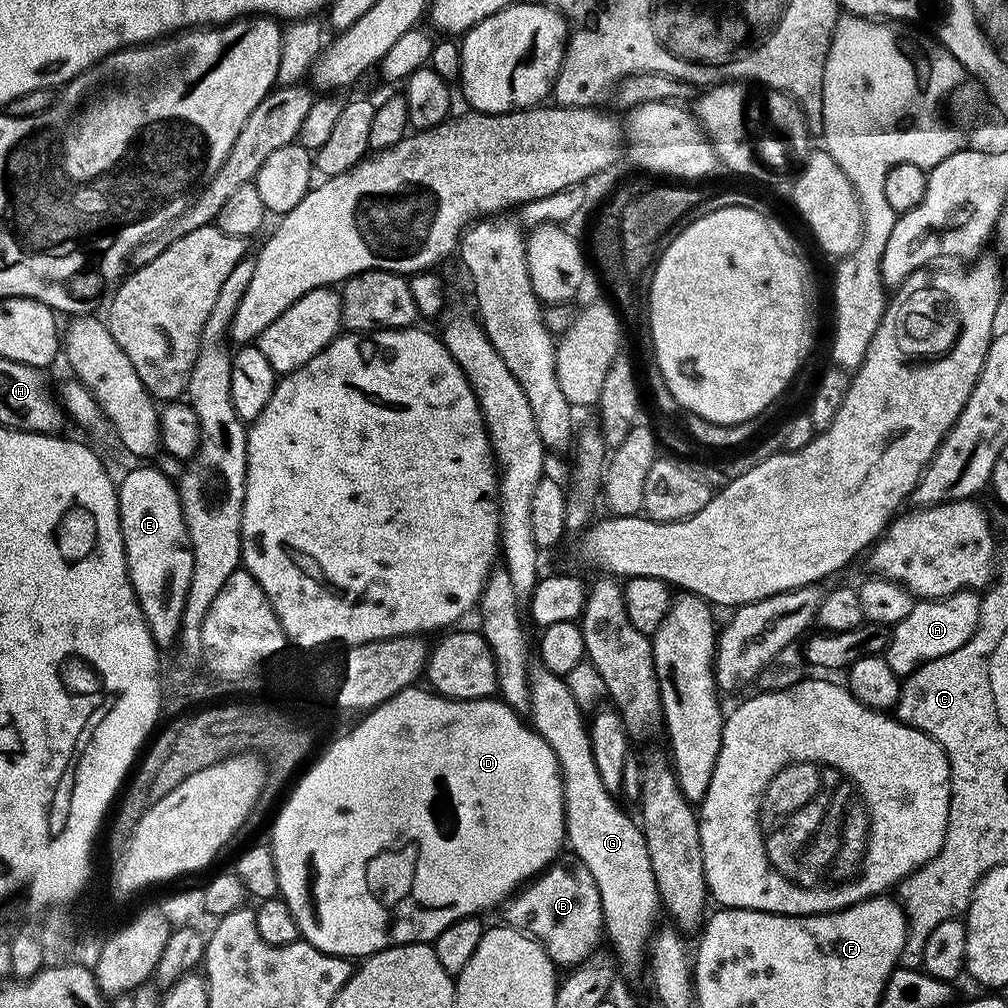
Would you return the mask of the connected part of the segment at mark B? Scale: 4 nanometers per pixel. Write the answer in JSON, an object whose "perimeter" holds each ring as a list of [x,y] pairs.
{"perimeter":[[[575,858],[557,859],[539,876],[523,885],[503,905],[503,923],[510,928],[526,929],[529,936],[548,951],[557,966],[575,966],[593,955],[605,935],[606,925],[602,914],[602,898],[594,882],[594,874]]]}

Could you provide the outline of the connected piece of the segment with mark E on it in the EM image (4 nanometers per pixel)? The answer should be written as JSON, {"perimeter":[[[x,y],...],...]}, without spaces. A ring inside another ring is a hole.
{"perimeter":[[[156,466],[136,468],[133,472],[125,474],[124,481],[119,481],[118,495],[120,497],[122,538],[128,559],[128,577],[132,580],[140,609],[157,645],[175,645],[180,634],[182,610],[186,606],[186,594],[190,586],[190,574],[193,566],[192,546],[188,542],[188,527],[182,514],[177,485],[166,474],[160,472]]]}

